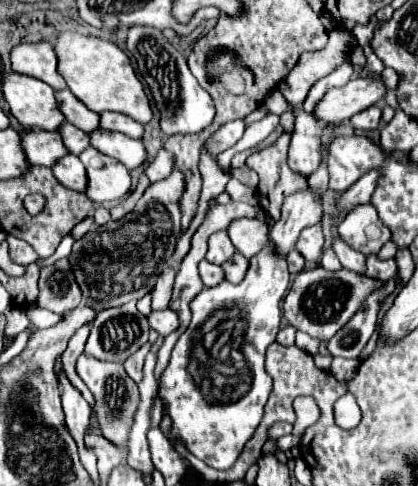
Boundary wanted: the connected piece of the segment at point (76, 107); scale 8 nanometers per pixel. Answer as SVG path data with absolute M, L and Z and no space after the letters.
M64 89L64 91L58 91L56 93L58 97L58 103L60 103L60 109L66 117L66 121L70 121L72 125L76 125L78 129L86 131L86 133L92 133L94 129L100 127L100 121L98 121L98 113L90 111L84 103L80 103L80 99L76 99L72 95L72 91Z

